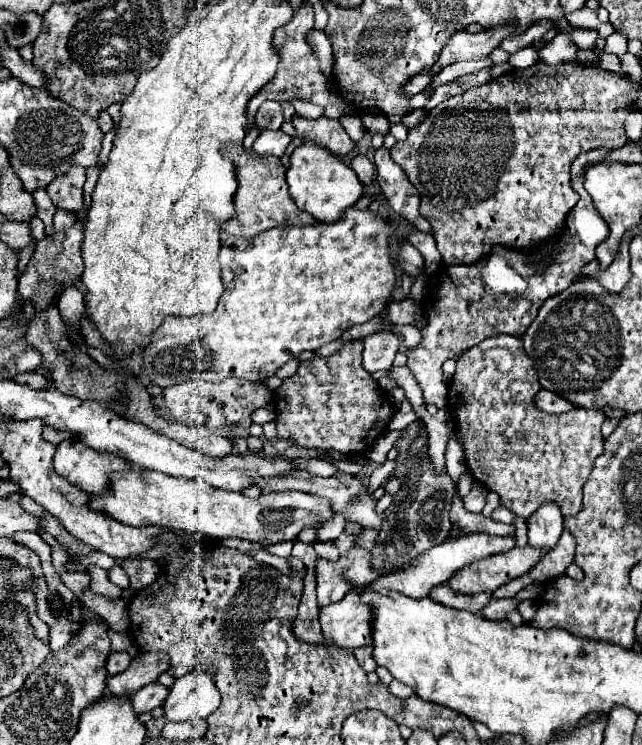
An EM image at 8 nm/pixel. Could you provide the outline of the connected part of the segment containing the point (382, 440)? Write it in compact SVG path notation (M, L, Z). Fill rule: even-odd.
M384 432L369 450L369 454L367 454L369 460L373 460L381 466L387 460L387 452L393 448L397 438L401 438L401 432Z

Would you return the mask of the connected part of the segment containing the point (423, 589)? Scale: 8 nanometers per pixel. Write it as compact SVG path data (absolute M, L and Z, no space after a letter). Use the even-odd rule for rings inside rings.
M467 534L461 538L447 538L443 544L433 546L425 552L425 556L411 564L407 570L397 572L397 574L389 574L389 576L379 576L375 582L371 582L373 590L395 590L401 592L405 596L413 596L413 598L421 598L427 596L431 586L443 584L447 582L447 578L451 578L451 574L455 574L455 570L461 570L467 562L473 562L475 558L485 558L491 554L499 554L501 550L511 550L515 546L515 538L511 536L491 536L491 534Z

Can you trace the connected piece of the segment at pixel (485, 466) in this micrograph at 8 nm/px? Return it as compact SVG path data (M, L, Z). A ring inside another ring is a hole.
M505 334L499 338L493 336L457 358L457 370L449 384L447 408L453 410L455 402L455 432L457 440L463 444L467 468L477 482L501 496L505 508L521 518L529 518L541 504L555 502L565 516L575 516L581 506L581 490L591 474L593 460L603 452L601 424L605 418L601 412L587 408L575 408L567 414L547 414L535 406L539 388L539 374L523 350L523 340Z

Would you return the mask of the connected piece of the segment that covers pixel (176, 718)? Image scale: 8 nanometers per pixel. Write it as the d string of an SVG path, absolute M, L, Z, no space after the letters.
M193 670L175 680L169 696L163 704L167 722L185 722L195 718L207 718L219 706L219 692L209 674Z

